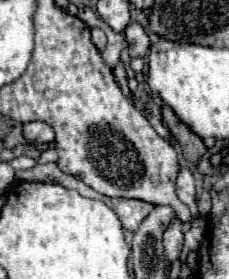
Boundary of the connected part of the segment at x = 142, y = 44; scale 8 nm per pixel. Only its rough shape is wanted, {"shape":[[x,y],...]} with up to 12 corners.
{"shape":[[131,22],[125,30],[135,26],[137,50],[129,50],[129,56],[145,56],[149,50],[147,30]]}

